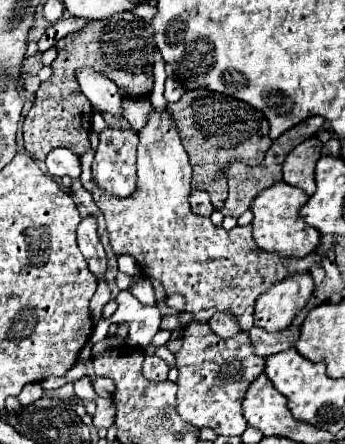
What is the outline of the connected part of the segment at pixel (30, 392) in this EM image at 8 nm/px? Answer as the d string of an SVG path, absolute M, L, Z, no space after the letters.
M32 384L32 386L26 386L26 388L20 392L18 398L20 398L22 404L28 404L28 406L30 406L30 404L34 404L34 402L42 396L42 392L44 392L44 390L42 390L40 384Z

